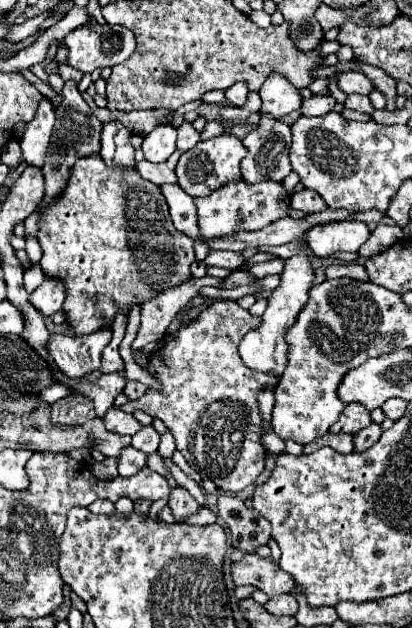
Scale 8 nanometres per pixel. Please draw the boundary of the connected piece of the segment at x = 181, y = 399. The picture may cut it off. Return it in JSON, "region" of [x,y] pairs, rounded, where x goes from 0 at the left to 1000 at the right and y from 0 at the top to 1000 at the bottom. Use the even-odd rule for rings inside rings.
{"region":[[[549,476],[534,482],[515,482],[500,495],[481,502],[476,511],[466,511],[456,521],[437,521],[422,543],[413,543],[403,553],[369,565],[364,594],[398,616],[398,623],[354,623],[354,629],[345,629],[340,635],[291,646],[306,658],[350,654],[364,664],[388,667],[417,686],[427,715],[451,728],[456,740],[476,747],[490,763],[515,763],[519,772],[549,785],[583,785],[587,779],[612,772],[612,766],[636,753],[646,731],[641,709],[631,705],[636,667],[621,629],[641,616],[660,613],[670,600],[602,588],[578,565],[578,549],[587,537],[621,521],[631,521],[631,505],[612,505],[573,479]]]}

